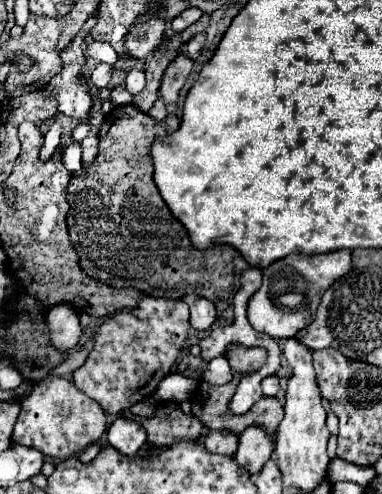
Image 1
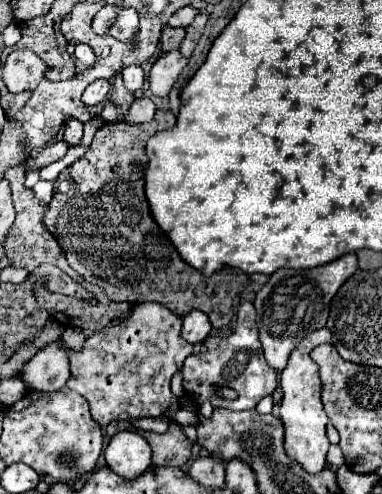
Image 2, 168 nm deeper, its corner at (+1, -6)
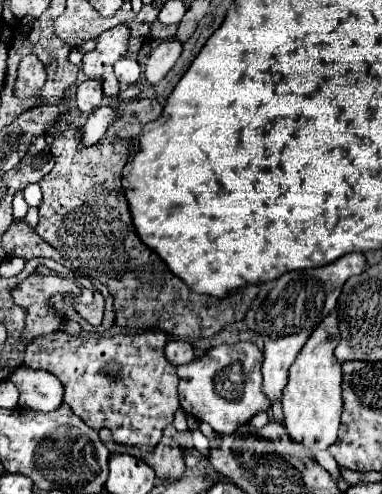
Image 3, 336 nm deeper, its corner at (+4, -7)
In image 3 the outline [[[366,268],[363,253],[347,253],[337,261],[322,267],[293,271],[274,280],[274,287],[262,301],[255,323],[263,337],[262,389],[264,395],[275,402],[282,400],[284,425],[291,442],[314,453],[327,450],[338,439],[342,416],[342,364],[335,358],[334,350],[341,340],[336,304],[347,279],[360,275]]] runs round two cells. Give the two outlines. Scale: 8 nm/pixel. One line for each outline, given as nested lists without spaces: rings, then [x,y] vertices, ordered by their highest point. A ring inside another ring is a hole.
[[[347,253],[337,261],[322,267],[293,271],[280,275],[274,280],[274,287],[262,301],[255,323],[257,331],[263,337],[262,351],[262,389],[264,395],[275,402],[282,397],[288,380],[288,370],[303,344],[309,340],[311,332],[329,315],[336,304],[347,279],[360,275],[366,268],[363,253]]]
[[[337,309],[325,317],[288,370],[288,380],[282,389],[284,425],[291,442],[314,453],[327,450],[338,439],[342,416],[342,364],[335,358],[334,350],[341,340]]]

